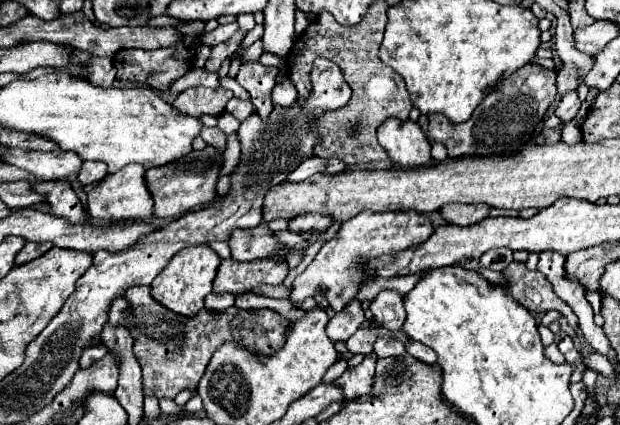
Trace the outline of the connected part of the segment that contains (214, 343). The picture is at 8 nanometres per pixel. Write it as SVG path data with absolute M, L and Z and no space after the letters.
M132 287L126 291L124 295L130 303L132 303L132 317L128 317L128 329L130 335L134 337L134 355L142 367L142 383L144 383L144 395L148 397L168 397L174 399L180 391L196 391L198 381L202 379L206 365L212 357L212 353L224 345L226 341L238 341L240 345L244 345L246 351L256 353L260 357L270 357L274 355L282 345L284 345L284 331L288 327L288 319L284 319L280 313L272 311L272 309L254 309L254 311L246 311L246 309L238 309L238 307L230 307L222 313L216 311L208 311L202 309L196 317L184 317L178 313L172 313L170 309L166 309L164 305L160 305L154 297L152 297L152 289L150 287Z

